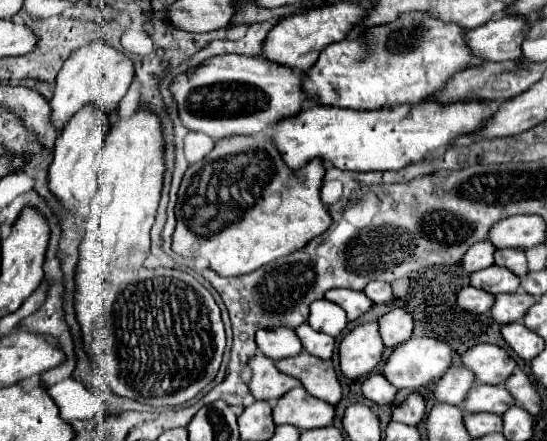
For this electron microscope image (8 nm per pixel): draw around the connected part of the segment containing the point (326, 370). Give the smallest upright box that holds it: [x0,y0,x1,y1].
[276,351,342,405]

